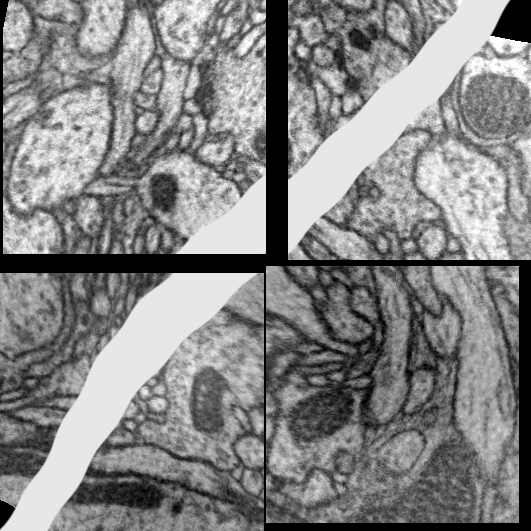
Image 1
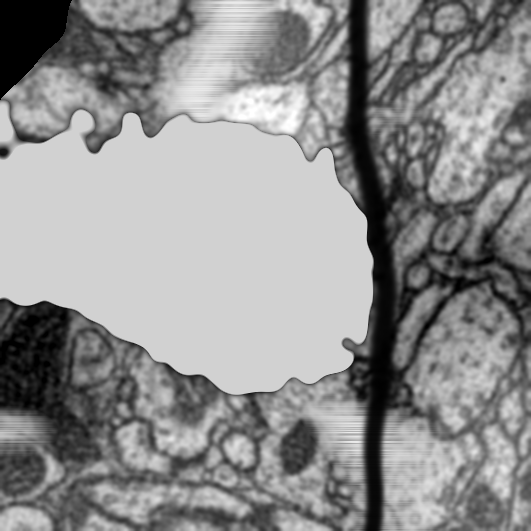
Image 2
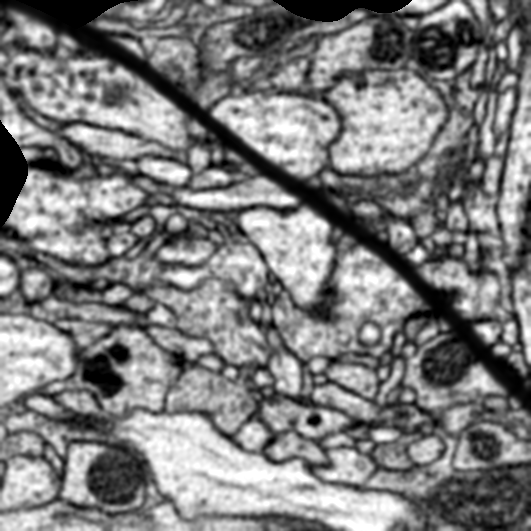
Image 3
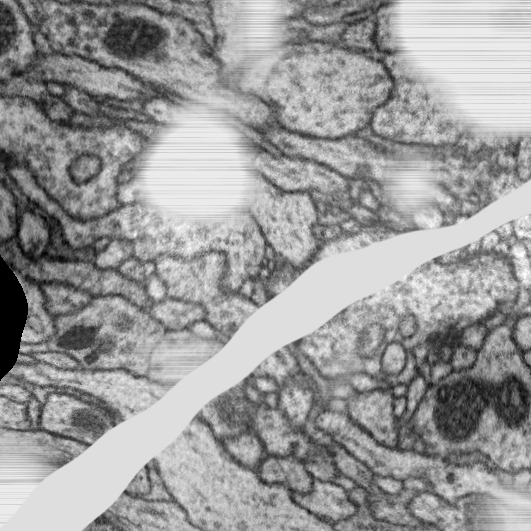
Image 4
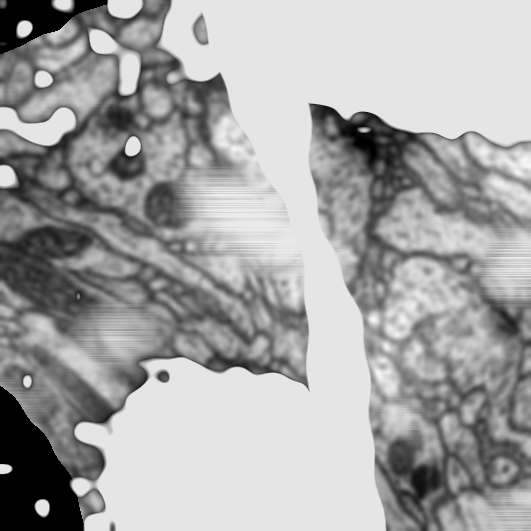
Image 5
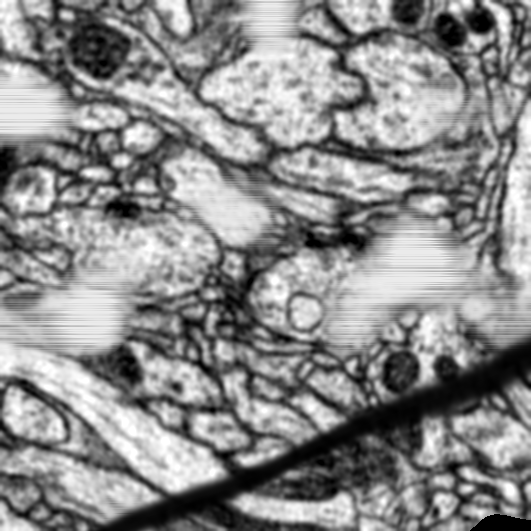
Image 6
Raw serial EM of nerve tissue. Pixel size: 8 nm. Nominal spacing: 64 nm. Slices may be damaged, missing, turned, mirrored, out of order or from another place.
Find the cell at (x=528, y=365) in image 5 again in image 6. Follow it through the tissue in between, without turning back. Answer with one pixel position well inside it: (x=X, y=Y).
(x=73, y=195)

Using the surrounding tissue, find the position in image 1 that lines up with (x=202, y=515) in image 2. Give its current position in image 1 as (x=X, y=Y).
(x=245, y=525)

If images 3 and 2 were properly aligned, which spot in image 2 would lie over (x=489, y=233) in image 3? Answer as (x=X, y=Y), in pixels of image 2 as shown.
(x=328, y=517)

